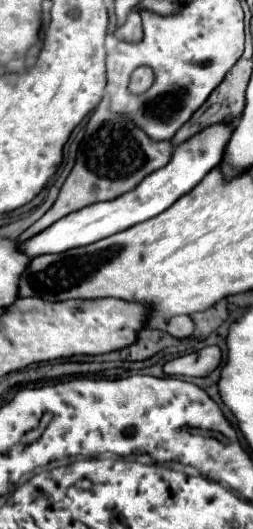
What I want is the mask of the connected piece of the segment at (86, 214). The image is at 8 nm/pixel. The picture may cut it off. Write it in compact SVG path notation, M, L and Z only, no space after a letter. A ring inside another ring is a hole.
M216 127L216 131L204 131L204 135L196 135L192 143L182 143L174 149L174 155L166 167L148 175L136 189L128 191L124 197L96 203L92 207L86 207L84 211L66 215L64 219L48 227L48 231L42 231L40 235L36 235L36 239L28 239L28 243L22 243L20 249L30 257L38 257L44 253L62 253L74 247L96 243L122 229L128 229L136 223L142 223L150 217L160 215L184 193L194 189L208 175L208 171L212 171L216 163L220 163L220 151L224 151L224 139L228 139L228 131L220 131L220 127Z

